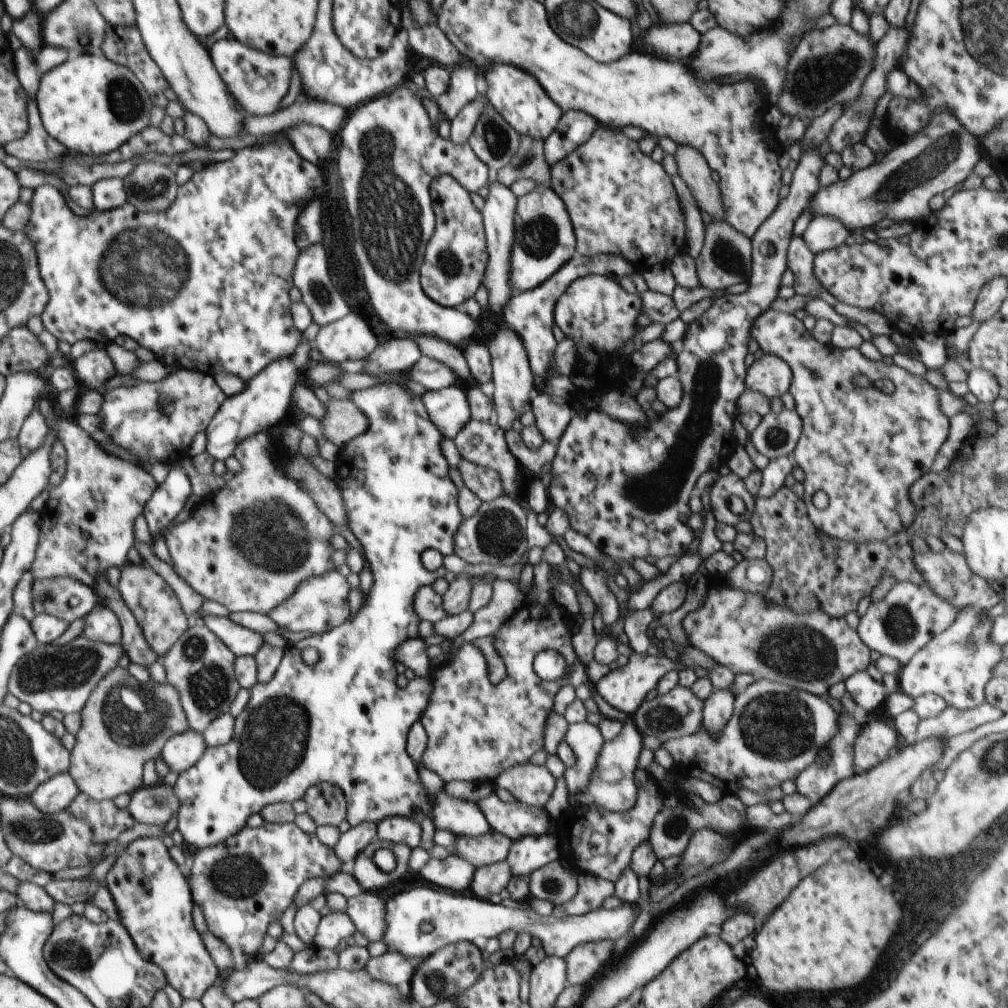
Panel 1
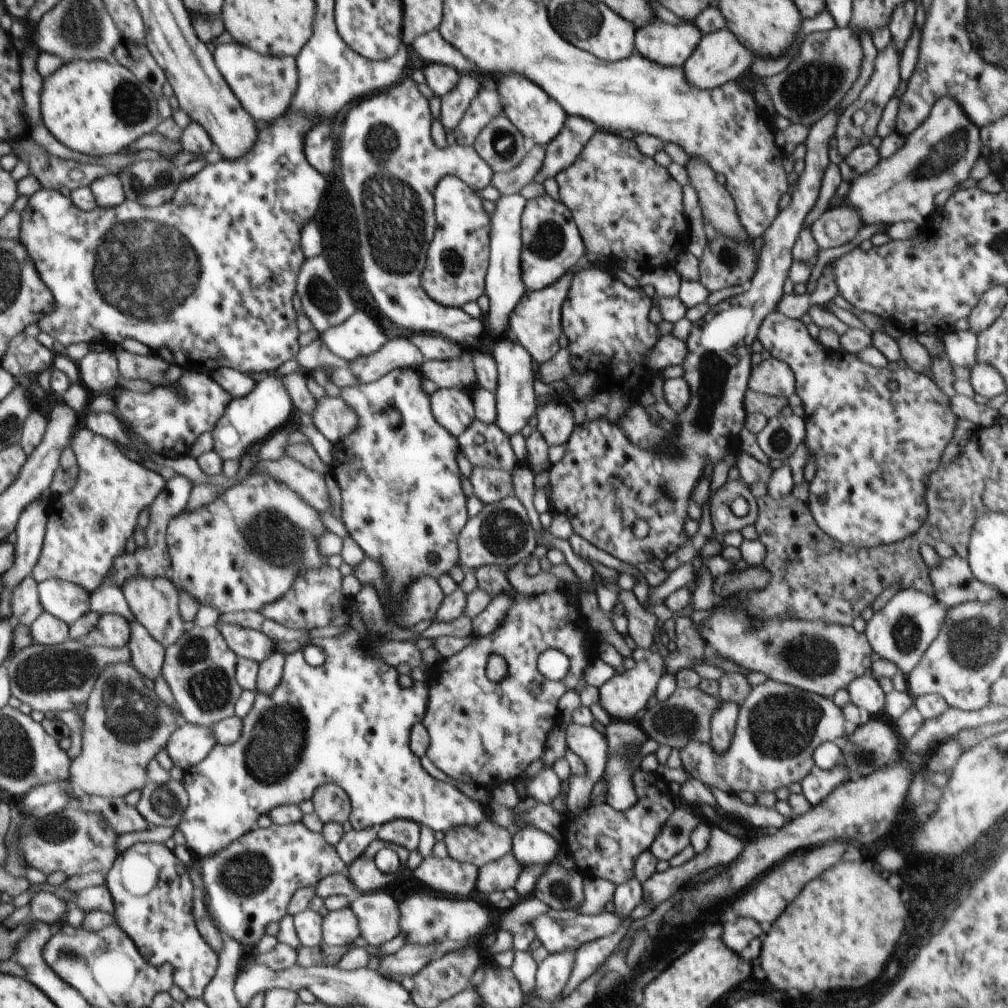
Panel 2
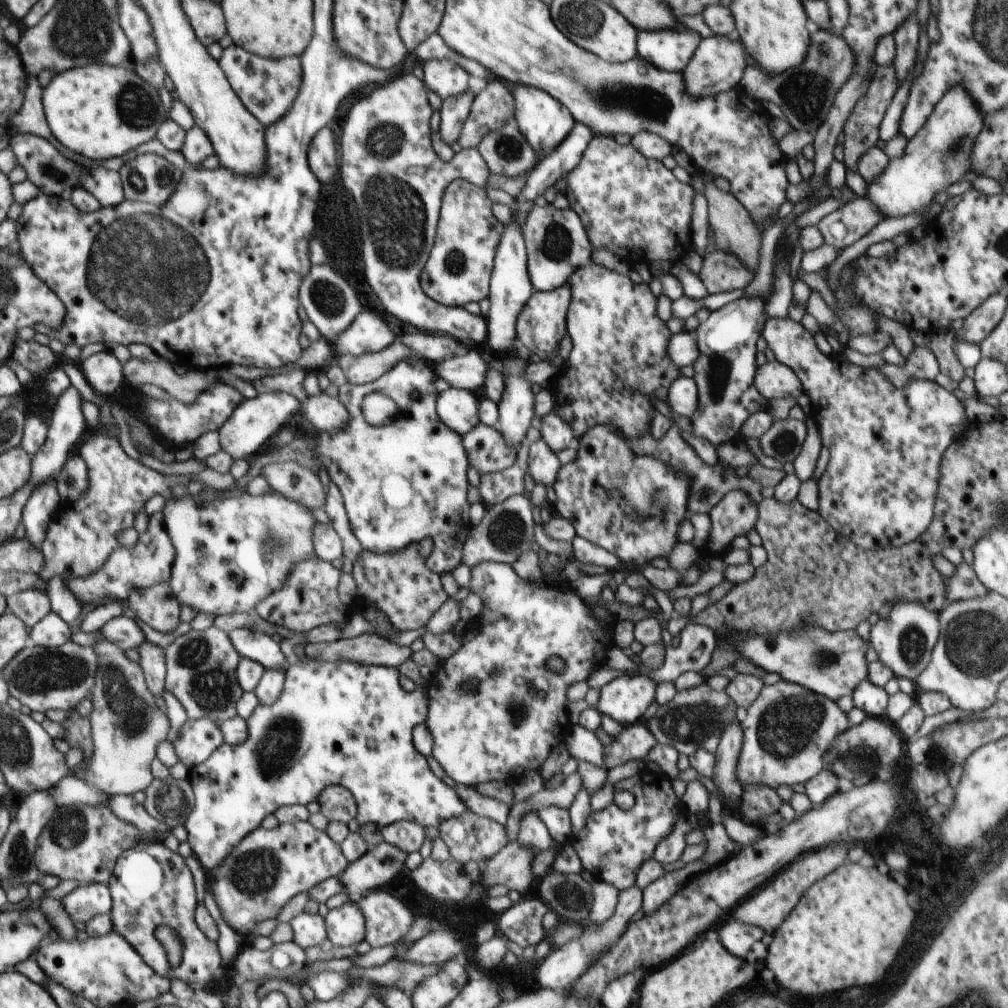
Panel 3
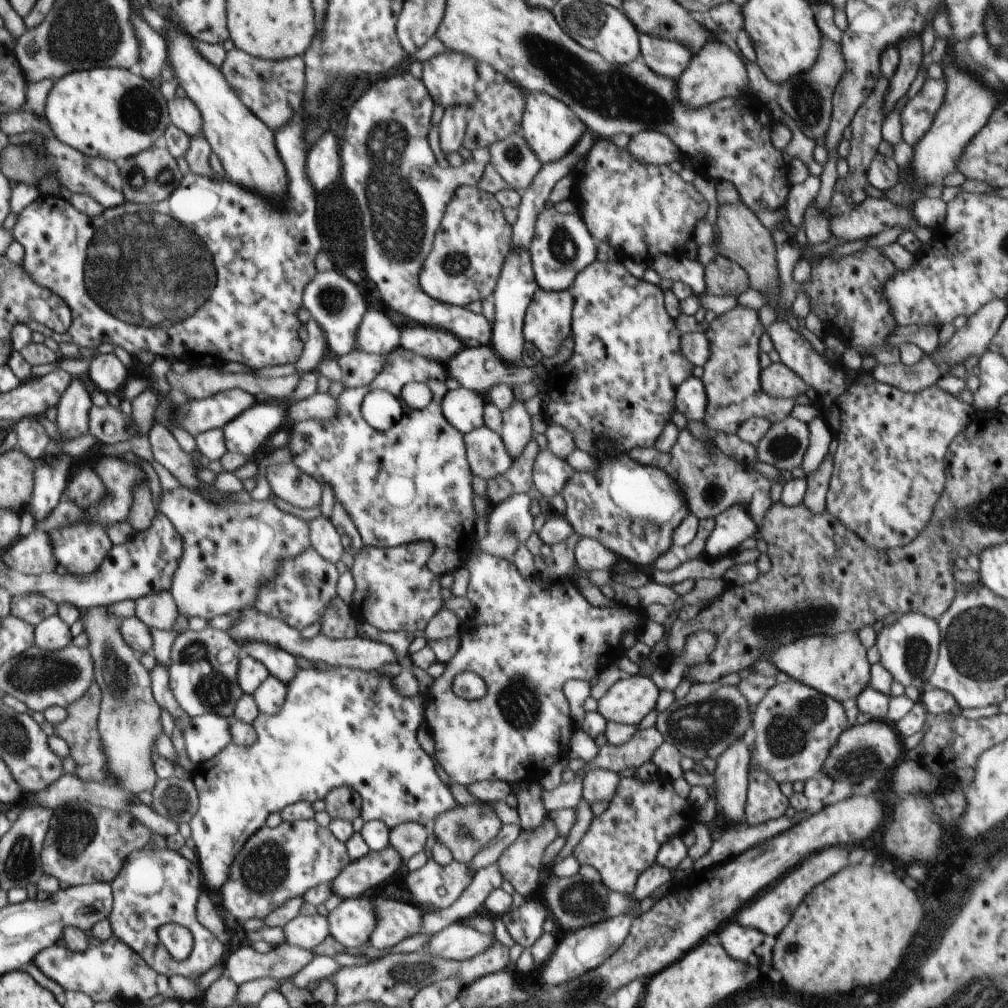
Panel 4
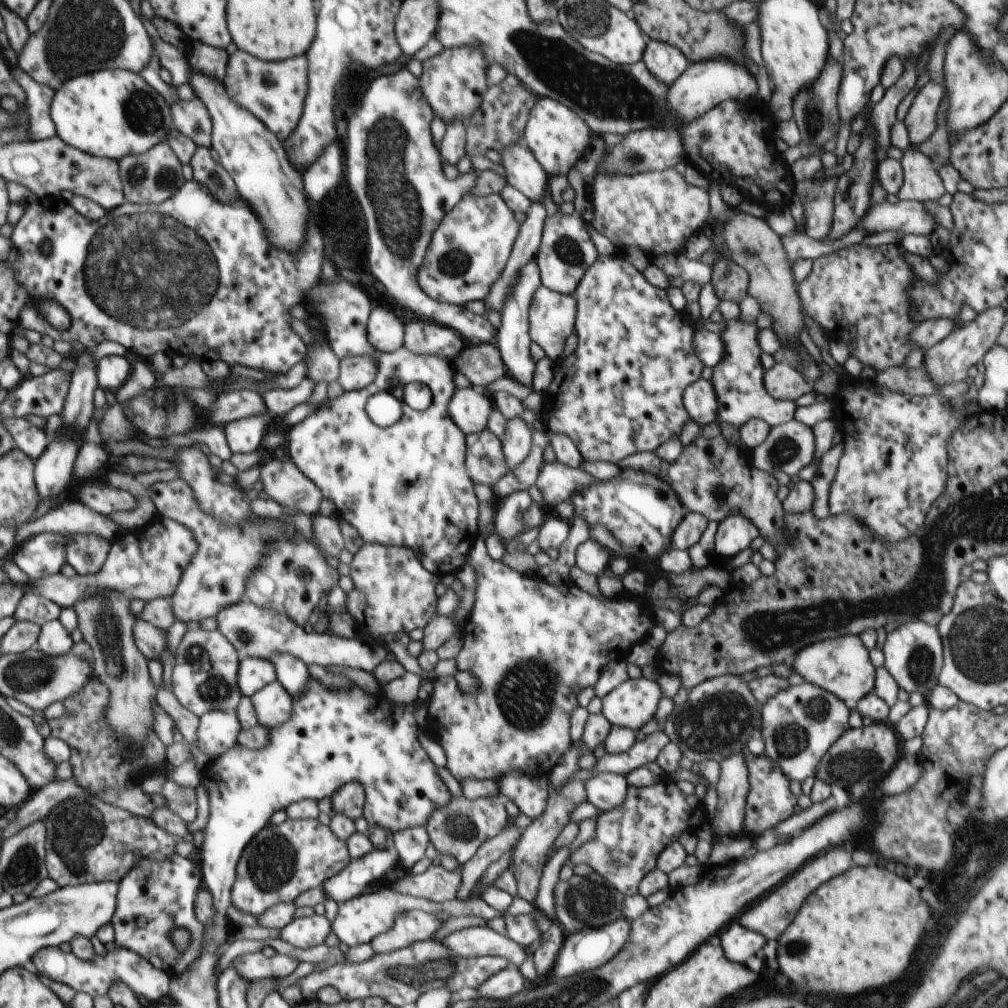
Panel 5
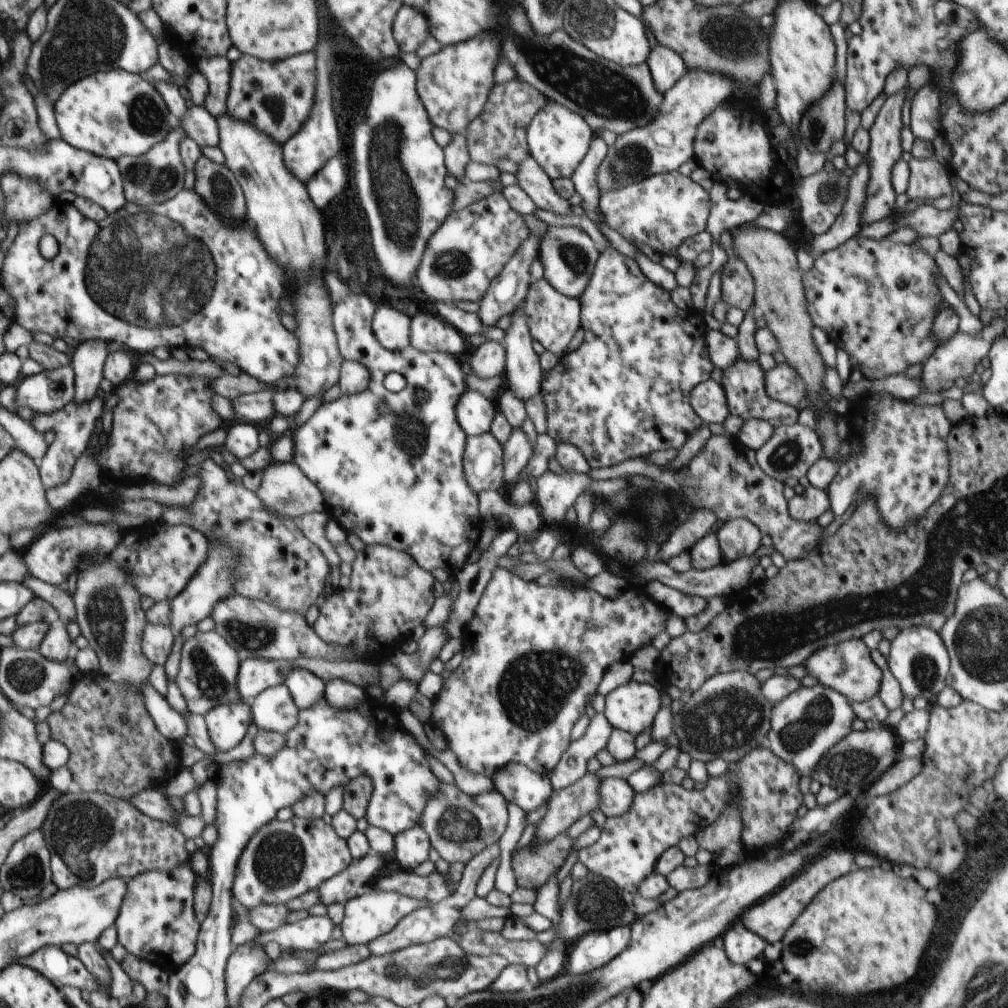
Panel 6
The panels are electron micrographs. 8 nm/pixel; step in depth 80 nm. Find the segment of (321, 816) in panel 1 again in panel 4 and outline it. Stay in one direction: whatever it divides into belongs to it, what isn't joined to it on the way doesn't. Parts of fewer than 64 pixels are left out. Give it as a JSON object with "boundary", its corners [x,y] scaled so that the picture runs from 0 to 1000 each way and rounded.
{"boundary":[[[346,780],[330,782],[321,792],[322,805],[329,813],[341,813],[349,815],[358,810],[357,787]]]}

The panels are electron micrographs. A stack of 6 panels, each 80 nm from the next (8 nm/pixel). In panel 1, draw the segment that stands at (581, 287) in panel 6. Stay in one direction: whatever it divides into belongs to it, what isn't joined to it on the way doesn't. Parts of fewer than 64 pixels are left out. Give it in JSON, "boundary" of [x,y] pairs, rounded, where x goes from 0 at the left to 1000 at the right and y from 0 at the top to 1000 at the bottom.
{"boundary":[[[534,184],[530,190],[513,195],[511,241],[507,250],[509,292],[528,288],[542,280],[558,263],[571,253],[572,238],[568,220],[560,199],[547,188]]]}

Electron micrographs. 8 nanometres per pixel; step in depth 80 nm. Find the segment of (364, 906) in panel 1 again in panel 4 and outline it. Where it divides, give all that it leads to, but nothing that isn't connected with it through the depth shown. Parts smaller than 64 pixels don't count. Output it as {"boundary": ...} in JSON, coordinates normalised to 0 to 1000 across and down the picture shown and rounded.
{"boundary":[[[372,885],[369,887],[374,917],[366,936],[377,942],[387,942],[401,931],[418,925],[420,907],[414,900]]]}

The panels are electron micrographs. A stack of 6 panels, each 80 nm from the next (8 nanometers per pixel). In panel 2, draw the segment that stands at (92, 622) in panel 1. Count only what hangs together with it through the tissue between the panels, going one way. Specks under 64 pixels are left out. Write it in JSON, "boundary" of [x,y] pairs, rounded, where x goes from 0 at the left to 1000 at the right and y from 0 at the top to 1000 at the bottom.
{"boundary":[[[116,608],[101,609],[96,621],[77,635],[86,640],[119,643],[126,641],[130,634],[130,619]]]}

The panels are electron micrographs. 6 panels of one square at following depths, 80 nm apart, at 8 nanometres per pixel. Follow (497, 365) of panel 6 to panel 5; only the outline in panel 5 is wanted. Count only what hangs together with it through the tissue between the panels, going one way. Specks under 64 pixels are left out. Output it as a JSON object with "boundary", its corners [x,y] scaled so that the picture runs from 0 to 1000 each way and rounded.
{"boundary":[[[487,340],[470,341],[468,345],[459,346],[448,359],[451,367],[460,371],[475,388],[490,377],[503,373],[496,348]]]}

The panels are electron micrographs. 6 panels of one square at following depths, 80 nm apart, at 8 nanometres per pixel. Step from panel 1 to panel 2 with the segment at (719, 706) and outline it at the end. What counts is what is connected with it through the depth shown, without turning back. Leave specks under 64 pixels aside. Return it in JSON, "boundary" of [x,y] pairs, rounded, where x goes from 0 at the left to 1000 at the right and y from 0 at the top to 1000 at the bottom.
{"boundary":[[[716,695],[713,704],[705,714],[705,735],[703,738],[713,749],[718,748],[729,731],[733,700],[730,697]]]}

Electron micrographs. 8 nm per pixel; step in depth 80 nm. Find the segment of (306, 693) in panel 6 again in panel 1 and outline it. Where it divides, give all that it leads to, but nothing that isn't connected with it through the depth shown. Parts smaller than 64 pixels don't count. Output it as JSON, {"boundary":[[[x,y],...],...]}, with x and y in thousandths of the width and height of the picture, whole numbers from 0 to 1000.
{"boundary":[[[206,611],[197,614],[235,651],[253,651],[261,639],[264,639],[257,627],[238,621],[226,612]]]}

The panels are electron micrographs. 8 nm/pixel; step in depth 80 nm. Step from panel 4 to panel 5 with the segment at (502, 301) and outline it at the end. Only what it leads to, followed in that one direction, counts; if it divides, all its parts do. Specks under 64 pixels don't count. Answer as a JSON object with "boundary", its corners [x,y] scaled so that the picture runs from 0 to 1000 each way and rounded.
{"boundary":[[[531,260],[524,261],[517,267],[516,276],[509,283],[508,290],[505,291],[501,298],[499,307],[496,309],[498,313],[498,322],[493,327],[492,343],[496,348],[497,354],[501,361],[503,373],[516,379],[518,383],[528,385],[528,375],[530,375],[530,367],[532,360],[526,354],[526,343],[528,336],[525,332],[525,306],[530,289],[537,283],[537,270]]]}

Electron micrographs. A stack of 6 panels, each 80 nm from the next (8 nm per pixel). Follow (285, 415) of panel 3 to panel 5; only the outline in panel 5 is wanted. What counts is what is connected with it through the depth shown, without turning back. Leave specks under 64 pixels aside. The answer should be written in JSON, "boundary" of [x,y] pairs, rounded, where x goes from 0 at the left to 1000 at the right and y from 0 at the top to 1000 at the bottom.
{"boundary":[[[264,409],[259,414],[246,414],[228,418],[222,423],[226,442],[231,449],[249,449],[254,447],[262,430],[273,423],[272,411]]]}

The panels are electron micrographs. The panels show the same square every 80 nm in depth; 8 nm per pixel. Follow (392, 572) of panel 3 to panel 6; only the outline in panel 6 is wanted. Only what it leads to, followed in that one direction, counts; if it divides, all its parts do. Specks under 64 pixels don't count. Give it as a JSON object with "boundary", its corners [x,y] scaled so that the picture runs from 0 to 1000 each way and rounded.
{"boundary":[[[362,541],[361,546],[354,549],[349,562],[350,564],[346,575],[347,581],[345,583],[338,583],[336,588],[330,587],[326,593],[315,598],[316,609],[314,615],[311,619],[311,624],[321,637],[334,640],[335,642],[343,642],[344,644],[354,646],[355,648],[361,648],[364,652],[367,651],[371,656],[374,656],[376,653],[381,651],[382,642],[385,638],[388,638],[394,633],[402,635],[413,621],[420,619],[425,606],[429,603],[432,596],[432,573],[429,571],[428,567],[421,565],[406,550],[381,541]]]}

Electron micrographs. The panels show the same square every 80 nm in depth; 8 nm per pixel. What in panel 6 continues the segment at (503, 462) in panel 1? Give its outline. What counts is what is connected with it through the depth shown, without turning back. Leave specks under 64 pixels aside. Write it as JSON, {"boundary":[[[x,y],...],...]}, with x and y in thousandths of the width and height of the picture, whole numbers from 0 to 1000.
{"boundary":[[[487,430],[466,432],[459,450],[459,469],[464,482],[472,489],[496,486],[499,477],[499,444]]]}

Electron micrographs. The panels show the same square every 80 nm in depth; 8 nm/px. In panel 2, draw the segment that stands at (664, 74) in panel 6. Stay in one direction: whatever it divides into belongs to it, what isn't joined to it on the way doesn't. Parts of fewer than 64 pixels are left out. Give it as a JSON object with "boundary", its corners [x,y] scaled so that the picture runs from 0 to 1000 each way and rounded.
{"boundary":[[[658,21],[634,28],[630,35],[631,52],[660,66],[677,66],[697,37],[687,24],[667,26]]]}

